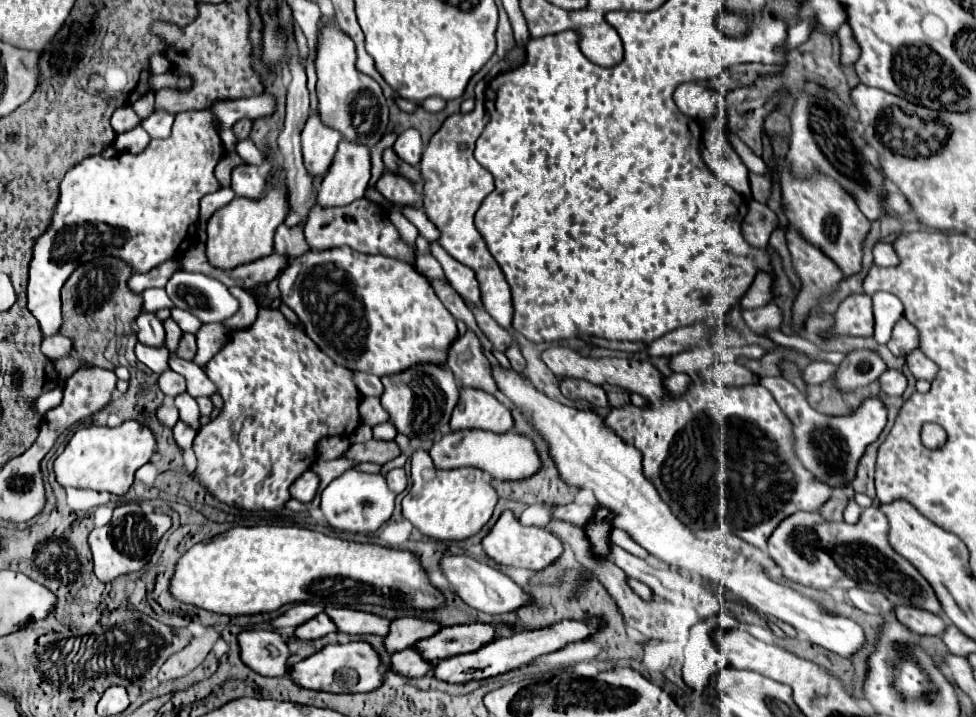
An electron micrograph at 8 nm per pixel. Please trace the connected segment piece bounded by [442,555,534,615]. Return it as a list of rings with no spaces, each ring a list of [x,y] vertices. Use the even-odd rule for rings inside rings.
[[[444,557],[442,559],[442,571],[446,573],[448,581],[458,589],[458,595],[474,609],[490,613],[490,615],[500,615],[500,613],[510,613],[518,611],[520,607],[528,607],[534,603],[534,597],[524,591],[518,583],[514,583],[508,575],[498,571],[496,567],[490,567],[486,563],[476,561],[474,557]]]

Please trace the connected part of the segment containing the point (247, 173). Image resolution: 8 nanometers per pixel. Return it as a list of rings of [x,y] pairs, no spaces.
[[[248,163],[234,167],[230,187],[240,197],[250,197],[250,199],[260,197],[264,193],[264,187],[266,187],[264,169],[260,165],[248,165]]]

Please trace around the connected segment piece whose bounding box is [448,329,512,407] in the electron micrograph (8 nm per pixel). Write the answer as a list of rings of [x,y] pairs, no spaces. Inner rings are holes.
[[[468,329],[466,335],[462,335],[448,351],[448,367],[452,369],[454,377],[460,381],[460,387],[472,387],[482,389],[496,399],[500,399],[504,405],[512,407],[512,403],[498,391],[494,385],[490,371],[488,371],[488,359],[482,355],[482,347],[478,337]]]

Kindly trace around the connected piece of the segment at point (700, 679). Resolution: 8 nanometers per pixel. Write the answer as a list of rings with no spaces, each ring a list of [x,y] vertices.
[[[692,629],[690,639],[684,647],[684,667],[682,677],[684,683],[696,691],[704,693],[718,671],[726,669],[730,663],[720,655],[716,641],[710,639],[708,633],[702,633],[702,629]]]

